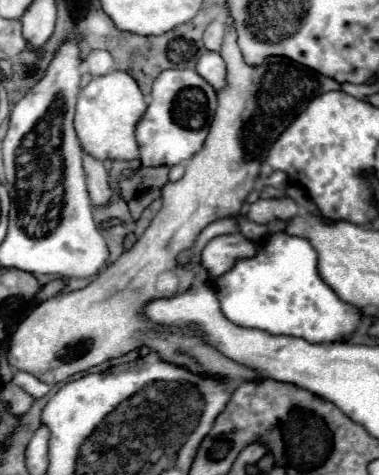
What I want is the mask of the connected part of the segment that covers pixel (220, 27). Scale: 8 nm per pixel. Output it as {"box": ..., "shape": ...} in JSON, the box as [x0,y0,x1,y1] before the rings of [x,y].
{"box":[204,20,226,52],"shape":[[[214,20],[206,32],[204,32],[204,46],[208,50],[214,50],[218,52],[220,46],[222,46],[222,40],[224,40],[224,34],[226,34],[226,24],[222,20]]]}

